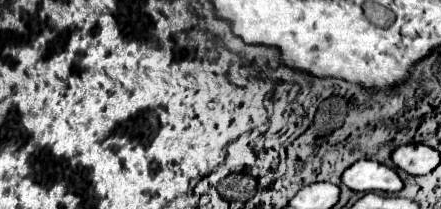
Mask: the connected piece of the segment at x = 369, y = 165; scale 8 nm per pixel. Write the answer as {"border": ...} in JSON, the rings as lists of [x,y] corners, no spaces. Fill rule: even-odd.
{"border":[[[357,161],[343,171],[341,179],[351,191],[399,193],[403,189],[401,177],[391,167],[377,161]]]}

